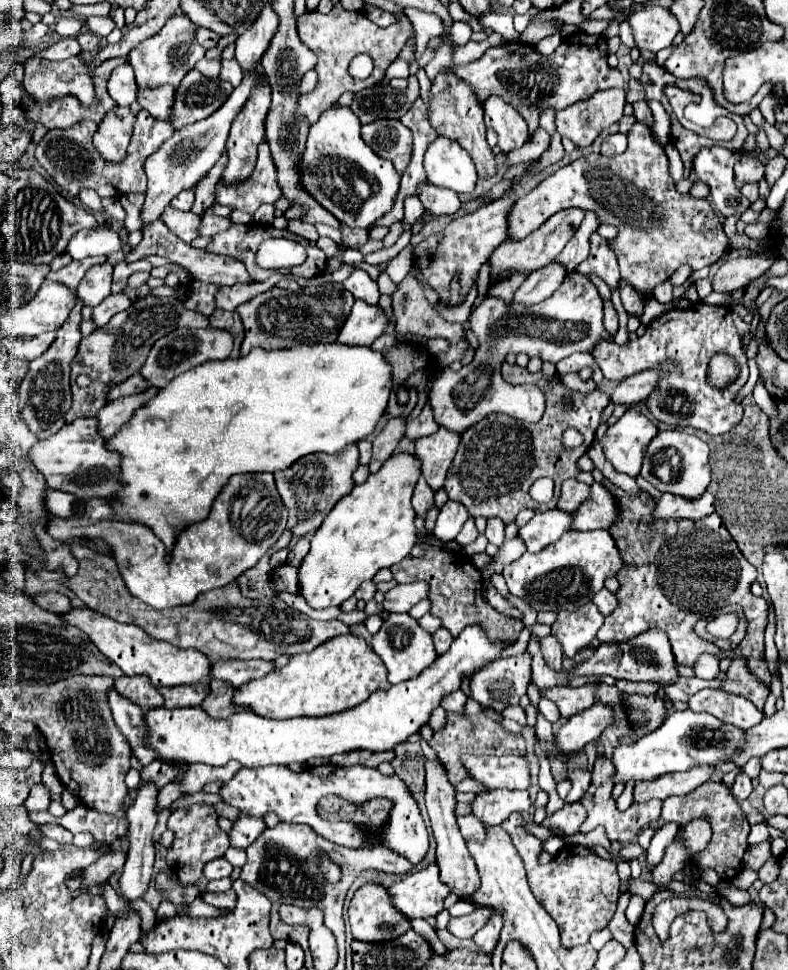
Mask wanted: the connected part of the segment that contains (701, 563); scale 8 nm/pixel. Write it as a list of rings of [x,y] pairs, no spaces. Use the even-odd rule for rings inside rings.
[[[608,480],[604,486],[614,490],[614,494],[618,494],[618,502],[622,502],[622,520],[610,528],[610,534],[614,534],[618,548],[622,548],[622,558],[626,558],[626,566],[630,566],[630,570],[622,570],[622,574],[618,574],[618,608],[598,630],[600,642],[626,642],[650,628],[658,628],[668,634],[676,664],[694,666],[696,658],[704,652],[724,658],[730,652],[700,640],[694,632],[694,624],[706,608],[722,608],[728,604],[740,604],[746,612],[748,630],[744,638],[764,636],[764,628],[768,624],[768,602],[750,592],[750,586],[756,580],[756,570],[740,554],[718,514],[710,514],[704,520],[660,520],[652,516],[656,508],[654,500],[644,494],[630,496]]]

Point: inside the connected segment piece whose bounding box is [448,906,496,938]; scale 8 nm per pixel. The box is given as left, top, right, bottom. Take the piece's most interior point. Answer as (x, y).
(464, 927)

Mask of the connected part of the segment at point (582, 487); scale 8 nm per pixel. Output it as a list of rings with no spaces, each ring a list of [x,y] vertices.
[[[566,480],[562,484],[562,496],[558,502],[560,510],[570,510],[576,512],[584,500],[590,498],[590,486],[578,480]]]

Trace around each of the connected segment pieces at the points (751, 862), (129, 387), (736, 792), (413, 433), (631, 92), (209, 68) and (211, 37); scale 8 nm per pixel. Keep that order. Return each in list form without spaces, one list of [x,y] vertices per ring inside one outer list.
[[[760,842],[760,844],[750,846],[746,850],[746,854],[744,854],[744,868],[748,868],[748,870],[760,870],[770,858],[772,858],[770,844]]]
[[[134,374],[134,376],[130,376],[128,380],[116,384],[116,386],[108,392],[106,400],[112,402],[112,400],[118,400],[118,398],[124,398],[124,396],[130,396],[130,394],[140,394],[140,392],[144,392],[146,388],[148,388],[148,382],[146,382],[140,374]]]
[[[740,772],[736,776],[736,780],[734,780],[734,784],[732,784],[730,790],[732,790],[732,796],[736,800],[746,800],[750,796],[750,792],[752,792],[752,780],[744,772]]]
[[[426,404],[424,410],[420,412],[420,416],[414,418],[414,420],[408,424],[406,436],[412,438],[412,440],[416,440],[416,438],[422,438],[422,436],[434,434],[434,430],[438,430],[438,424],[436,424],[436,420],[434,420],[432,408]]]
[[[630,78],[628,88],[626,88],[626,100],[628,100],[628,102],[638,102],[638,100],[644,100],[644,90],[642,90],[642,82],[640,82],[640,80]]]
[[[202,58],[198,64],[196,64],[196,70],[198,72],[202,72],[204,76],[208,76],[208,78],[212,78],[212,76],[218,76],[218,72],[220,72],[220,62],[216,62],[216,60],[206,60],[206,58]]]
[[[198,28],[196,30],[196,34],[194,34],[194,40],[200,44],[200,46],[204,46],[204,48],[210,48],[210,46],[214,46],[216,42],[218,42],[218,34],[214,34],[212,30],[208,30],[208,28]]]

